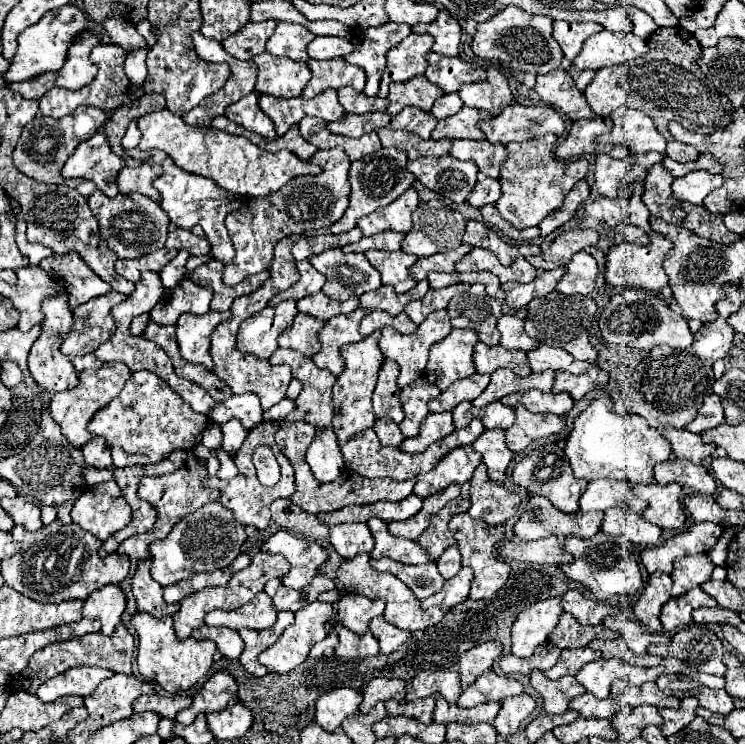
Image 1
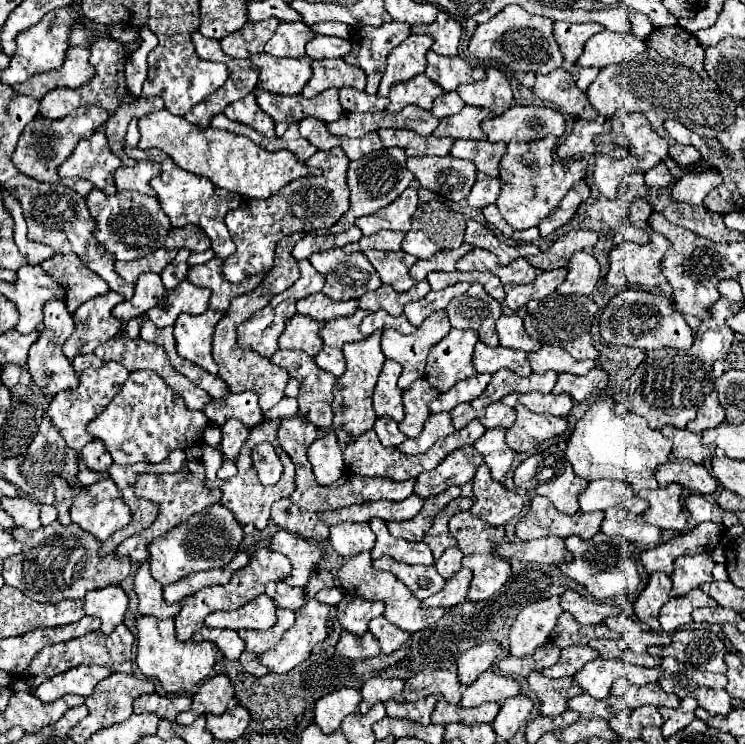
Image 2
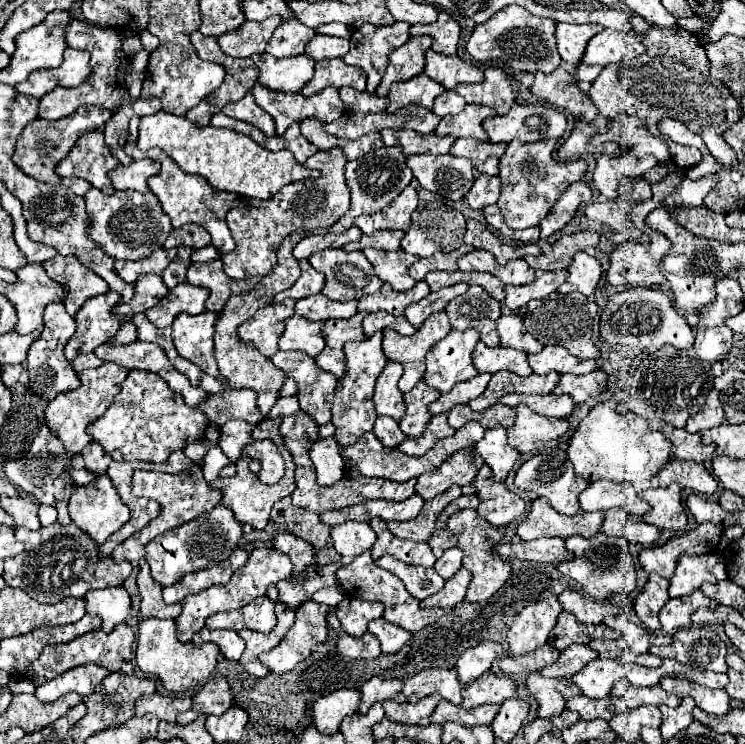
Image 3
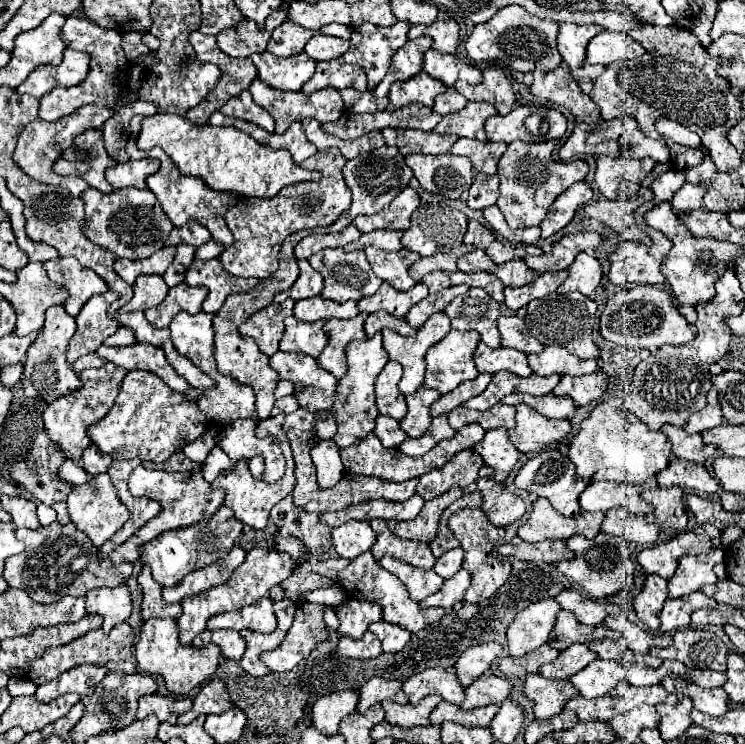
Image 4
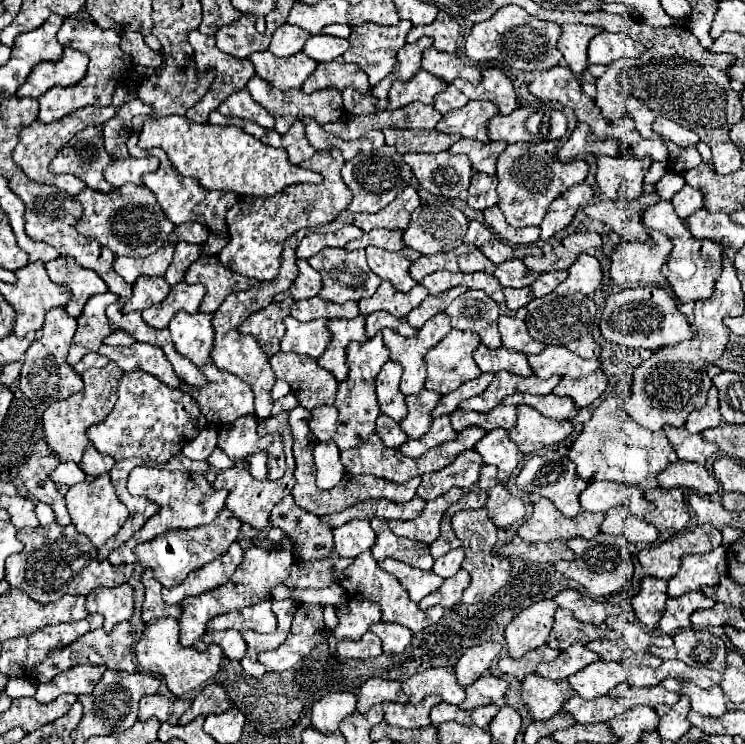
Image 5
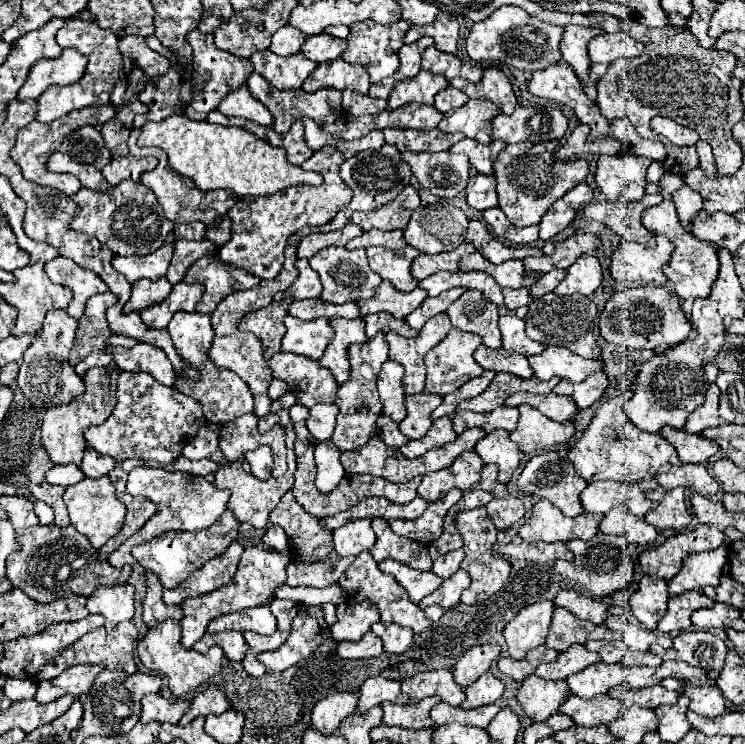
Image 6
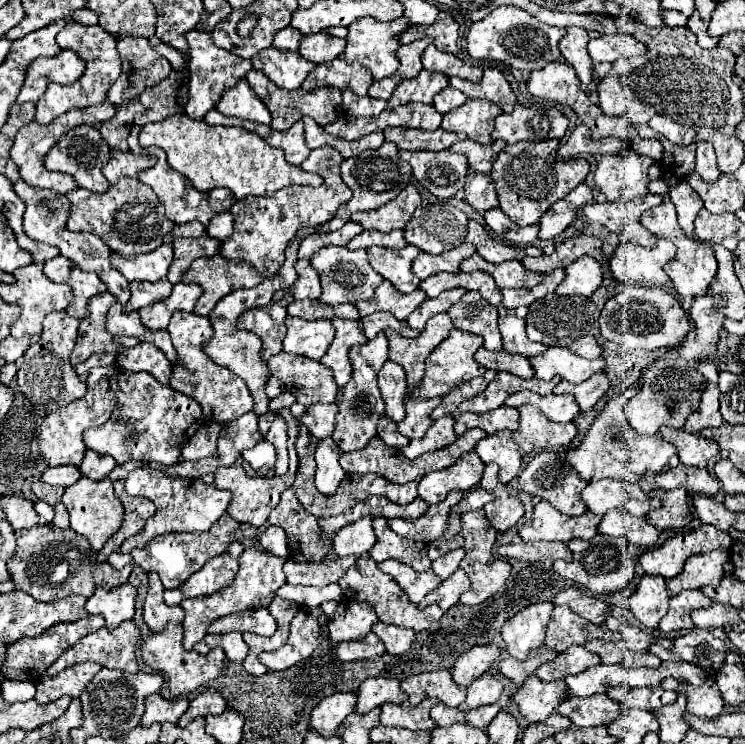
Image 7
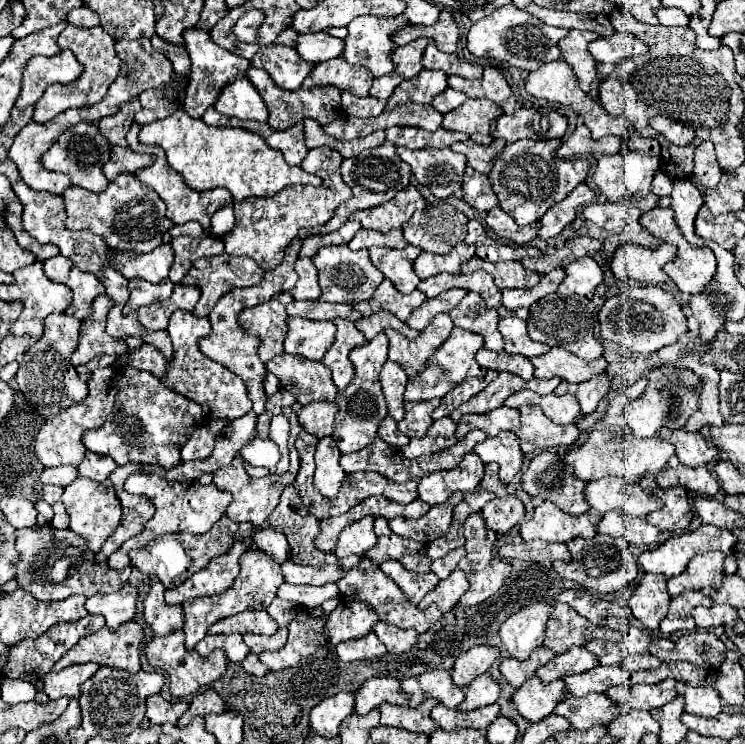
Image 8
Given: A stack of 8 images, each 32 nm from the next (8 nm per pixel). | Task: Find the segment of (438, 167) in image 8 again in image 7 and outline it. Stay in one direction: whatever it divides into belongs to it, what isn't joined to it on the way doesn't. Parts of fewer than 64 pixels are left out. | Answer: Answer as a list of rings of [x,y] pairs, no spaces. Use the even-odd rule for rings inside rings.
[[[402,150],[400,156],[412,166],[414,178],[436,198],[452,198],[466,184],[468,160],[464,154],[454,154],[450,150],[442,152]]]

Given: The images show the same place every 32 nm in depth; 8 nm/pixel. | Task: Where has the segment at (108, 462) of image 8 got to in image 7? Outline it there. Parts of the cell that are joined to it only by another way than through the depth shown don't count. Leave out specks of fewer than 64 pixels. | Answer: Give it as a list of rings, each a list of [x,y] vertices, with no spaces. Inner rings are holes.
[[[86,450],[84,460],[80,464],[80,472],[86,478],[102,480],[102,478],[106,478],[112,472],[114,466],[116,466],[116,462],[112,460],[112,456],[100,456],[100,454],[92,452],[92,450]]]

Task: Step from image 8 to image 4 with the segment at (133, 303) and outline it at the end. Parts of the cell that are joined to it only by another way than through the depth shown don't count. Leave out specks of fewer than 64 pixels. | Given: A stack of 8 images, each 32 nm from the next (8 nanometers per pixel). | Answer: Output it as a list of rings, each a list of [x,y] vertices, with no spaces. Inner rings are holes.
[[[138,276],[134,282],[134,296],[128,304],[120,308],[120,312],[136,312],[154,308],[168,294],[168,286],[162,276]]]

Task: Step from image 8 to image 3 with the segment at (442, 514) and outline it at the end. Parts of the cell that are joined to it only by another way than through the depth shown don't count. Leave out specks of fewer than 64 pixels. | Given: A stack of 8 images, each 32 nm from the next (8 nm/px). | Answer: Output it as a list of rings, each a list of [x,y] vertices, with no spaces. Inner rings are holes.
[[[452,486],[448,488],[446,492],[434,496],[432,500],[428,500],[420,514],[410,520],[410,522],[388,522],[388,530],[398,536],[398,538],[404,538],[404,540],[414,540],[414,542],[426,542],[432,532],[434,532],[434,524],[436,524],[436,518],[438,514],[452,502],[460,496],[460,486]]]

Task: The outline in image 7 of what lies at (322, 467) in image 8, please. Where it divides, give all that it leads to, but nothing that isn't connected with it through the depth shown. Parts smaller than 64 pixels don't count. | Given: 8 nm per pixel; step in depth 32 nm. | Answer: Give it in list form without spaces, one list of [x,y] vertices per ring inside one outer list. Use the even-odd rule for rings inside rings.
[[[332,438],[320,440],[316,448],[316,488],[318,492],[330,496],[336,492],[340,480],[344,478],[344,470],[338,462],[340,450]]]

